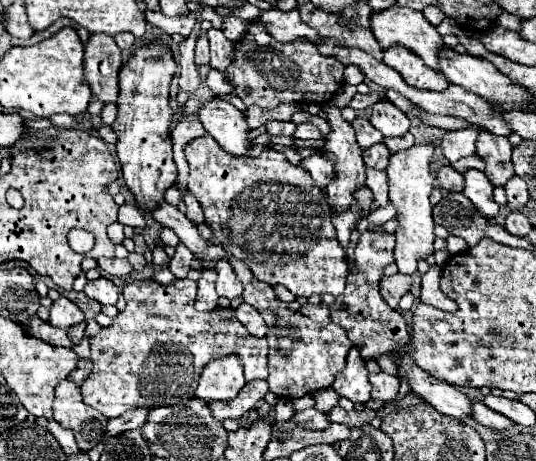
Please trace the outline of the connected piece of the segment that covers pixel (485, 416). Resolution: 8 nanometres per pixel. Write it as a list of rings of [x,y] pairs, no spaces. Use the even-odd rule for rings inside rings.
[[[480,401],[472,403],[472,419],[476,419],[480,425],[486,425],[486,427],[498,429],[498,431],[504,431],[512,425],[512,421],[508,417],[502,417],[500,413],[494,413],[492,409],[486,409],[486,405],[482,405]]]

